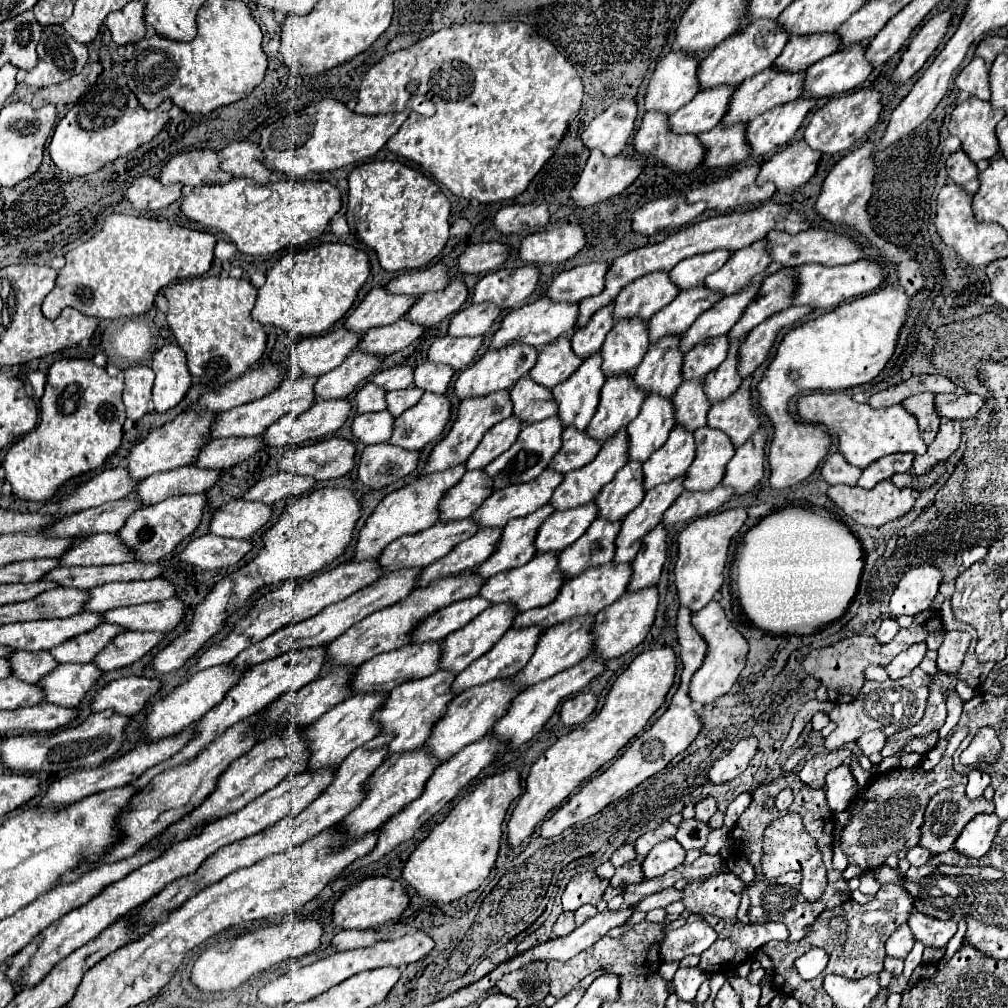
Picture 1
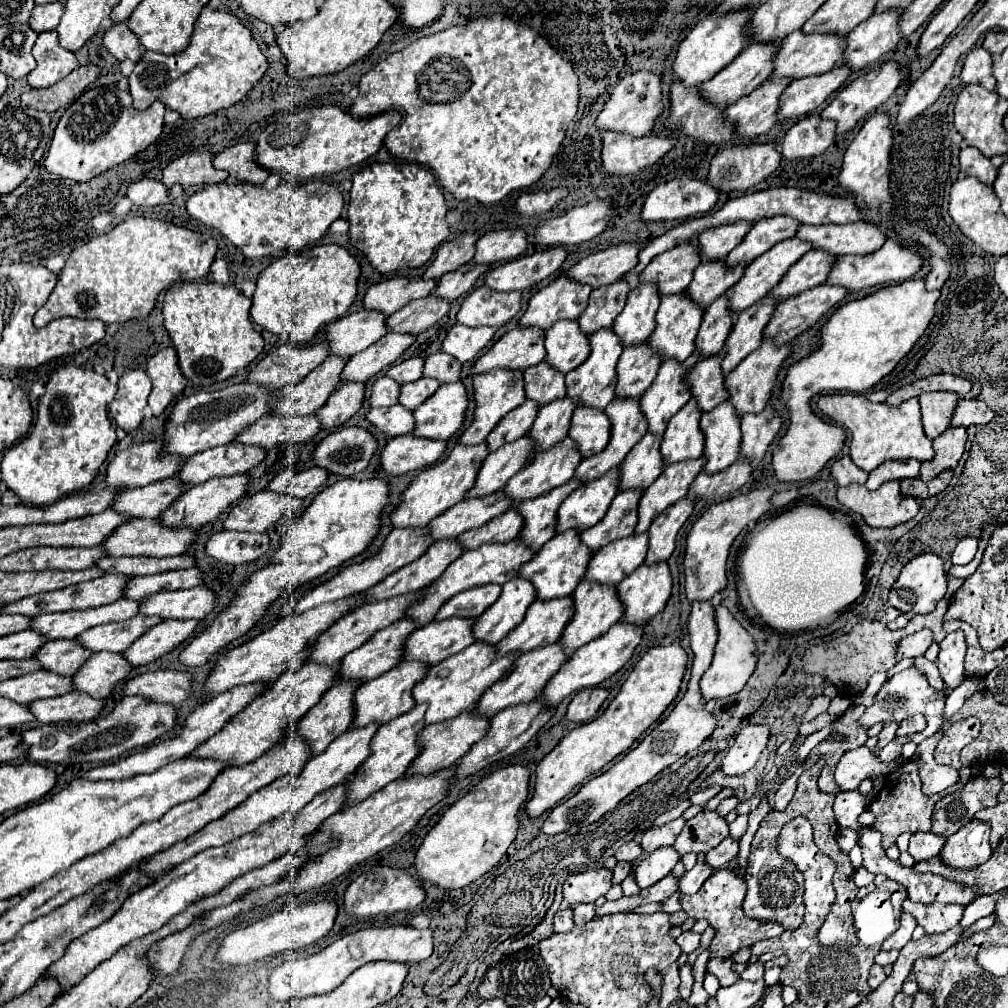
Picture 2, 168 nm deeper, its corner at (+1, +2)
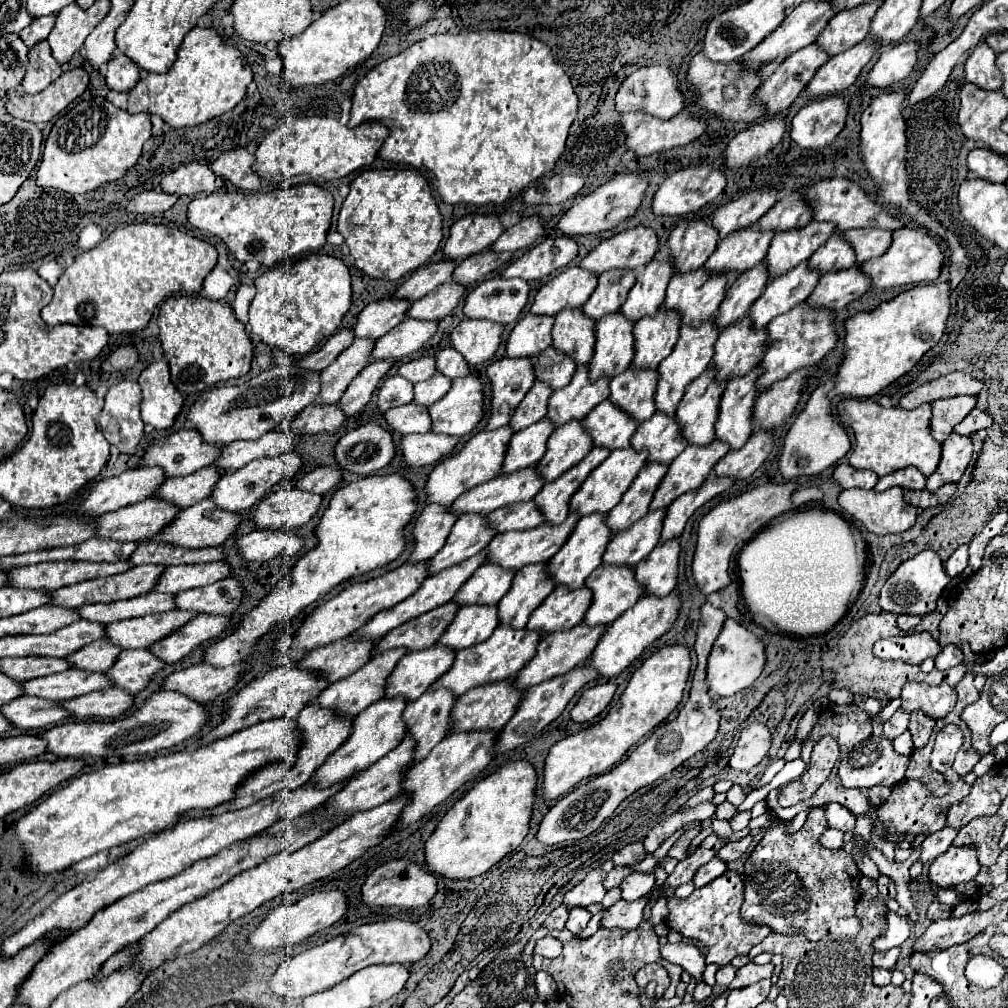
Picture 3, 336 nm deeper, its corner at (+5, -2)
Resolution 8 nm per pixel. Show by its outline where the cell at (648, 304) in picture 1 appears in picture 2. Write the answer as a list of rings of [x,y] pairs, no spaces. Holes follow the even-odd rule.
[[[689,243],[689,247],[677,247],[673,251],[665,251],[657,255],[649,267],[641,273],[641,283],[653,281],[659,285],[661,295],[681,293],[689,287],[693,279],[695,267],[701,263],[701,255],[697,255],[697,245]]]

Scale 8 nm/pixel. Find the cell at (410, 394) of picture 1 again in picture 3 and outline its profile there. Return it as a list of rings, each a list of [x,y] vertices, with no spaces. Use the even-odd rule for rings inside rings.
[[[433,375],[431,379],[427,381],[421,381],[413,387],[415,391],[415,397],[413,397],[413,403],[417,405],[423,405],[423,407],[431,407],[435,401],[439,401],[451,387],[451,381],[441,377],[441,375]]]

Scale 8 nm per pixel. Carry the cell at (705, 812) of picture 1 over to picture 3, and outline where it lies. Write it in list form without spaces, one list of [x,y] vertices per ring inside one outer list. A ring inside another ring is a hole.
[[[733,785],[732,788],[727,792],[726,800],[738,807],[746,798],[746,793],[739,785]]]

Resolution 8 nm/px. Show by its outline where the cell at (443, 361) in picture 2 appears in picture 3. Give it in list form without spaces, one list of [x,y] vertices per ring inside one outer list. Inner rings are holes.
[[[443,349],[435,357],[435,369],[437,369],[437,373],[441,373],[441,375],[445,375],[449,379],[459,379],[459,377],[469,375],[469,365],[453,349]]]

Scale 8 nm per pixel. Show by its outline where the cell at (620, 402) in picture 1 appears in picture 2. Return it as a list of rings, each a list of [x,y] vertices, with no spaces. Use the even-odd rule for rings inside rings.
[[[629,347],[623,351],[617,363],[617,397],[641,397],[653,383],[661,359],[649,351],[649,347]]]

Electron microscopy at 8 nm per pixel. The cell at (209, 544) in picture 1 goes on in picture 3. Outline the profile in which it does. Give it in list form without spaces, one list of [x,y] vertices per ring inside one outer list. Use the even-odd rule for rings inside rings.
[[[251,531],[235,541],[237,553],[245,561],[269,561],[277,555],[293,555],[303,549],[303,541],[287,531]]]

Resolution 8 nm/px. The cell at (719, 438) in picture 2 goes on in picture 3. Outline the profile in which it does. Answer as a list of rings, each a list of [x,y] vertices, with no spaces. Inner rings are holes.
[[[751,371],[749,375],[741,379],[733,379],[733,383],[727,383],[723,391],[717,421],[715,421],[715,437],[727,443],[731,451],[741,449],[753,433],[751,411],[753,411],[755,397],[757,391],[753,391]]]

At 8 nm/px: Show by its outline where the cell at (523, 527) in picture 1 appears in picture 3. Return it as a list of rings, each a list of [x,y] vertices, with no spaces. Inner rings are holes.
[[[593,447],[591,453],[577,467],[571,467],[561,479],[555,479],[553,483],[543,485],[543,489],[535,495],[533,501],[535,501],[537,509],[543,513],[545,523],[559,525],[559,523],[563,523],[567,519],[569,499],[581,487],[581,483],[585,481],[585,477],[597,465],[601,465],[601,461],[607,455],[609,455],[609,451],[603,451],[599,447]]]

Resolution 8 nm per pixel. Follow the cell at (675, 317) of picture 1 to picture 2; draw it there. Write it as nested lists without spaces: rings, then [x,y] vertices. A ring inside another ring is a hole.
[[[703,261],[693,275],[689,285],[689,297],[701,307],[709,307],[721,297],[737,279],[741,279],[743,267],[725,267],[725,261]]]

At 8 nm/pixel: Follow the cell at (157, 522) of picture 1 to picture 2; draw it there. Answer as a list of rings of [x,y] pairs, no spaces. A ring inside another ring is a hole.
[[[241,473],[241,475],[233,475],[233,477],[217,477],[217,479],[209,479],[201,485],[193,485],[189,487],[163,515],[163,523],[167,527],[195,527],[199,529],[201,525],[205,523],[211,523],[213,519],[217,519],[231,503],[235,503],[237,499],[241,499],[247,491],[247,485],[249,485],[249,475],[247,473]]]

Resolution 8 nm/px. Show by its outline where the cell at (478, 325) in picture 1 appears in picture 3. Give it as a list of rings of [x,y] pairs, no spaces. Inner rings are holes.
[[[493,277],[479,283],[465,299],[467,319],[489,319],[501,325],[517,321],[529,297],[529,283],[523,279]]]

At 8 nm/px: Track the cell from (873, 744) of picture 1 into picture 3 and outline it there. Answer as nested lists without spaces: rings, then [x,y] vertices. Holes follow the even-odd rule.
[[[899,709],[899,711],[895,711],[895,715],[893,715],[889,721],[885,721],[885,725],[883,725],[883,735],[885,735],[889,741],[893,741],[895,737],[899,737],[899,735],[907,729],[907,723],[909,723],[909,715]]]

